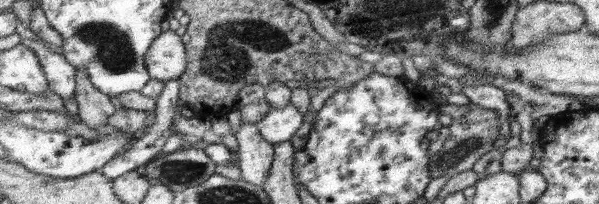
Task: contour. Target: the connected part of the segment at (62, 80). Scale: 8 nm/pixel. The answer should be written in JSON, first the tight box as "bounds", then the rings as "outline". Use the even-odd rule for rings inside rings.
{"bounds":[20,39,76,100],"outline":[[[22,39],[20,44],[29,47],[37,54],[39,63],[49,81],[50,90],[64,100],[73,99],[76,91],[75,66],[67,62],[63,54],[56,53],[53,47],[48,48],[45,41]]]}

